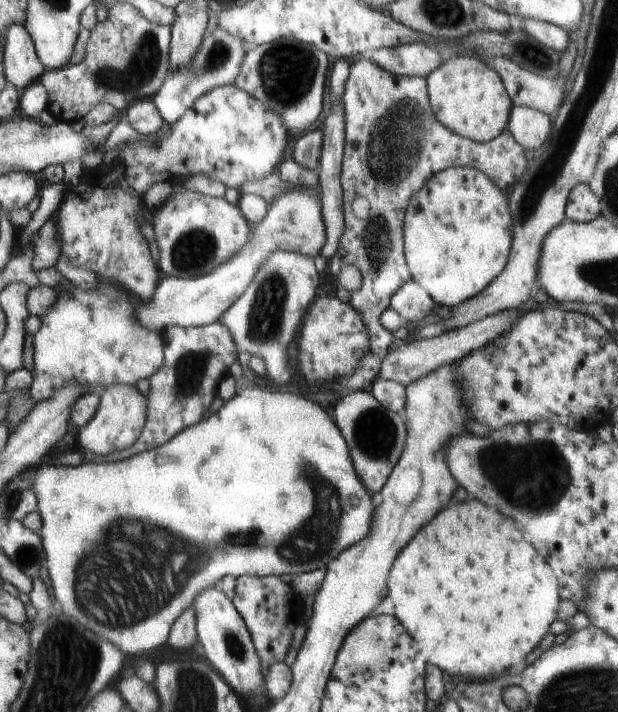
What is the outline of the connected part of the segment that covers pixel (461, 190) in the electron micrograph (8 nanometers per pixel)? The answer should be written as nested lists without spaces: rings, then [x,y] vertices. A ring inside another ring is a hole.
[[[464,166],[449,167],[441,171],[439,175],[432,176],[432,180],[428,180],[428,188],[422,188],[408,204],[406,222],[403,224],[407,266],[408,269],[412,268],[411,278],[430,294],[434,303],[454,309],[454,306],[459,306],[462,302],[468,300],[468,298],[473,298],[476,294],[480,295],[480,292],[486,291],[496,280],[496,276],[502,275],[504,268],[507,267],[512,248],[514,218],[511,214],[511,200],[506,200],[498,188],[500,186],[496,184],[496,180],[492,180],[492,176],[480,172],[478,168]]]

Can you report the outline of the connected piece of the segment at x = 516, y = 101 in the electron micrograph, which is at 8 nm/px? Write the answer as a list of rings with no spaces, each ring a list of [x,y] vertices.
[[[572,41],[568,44],[568,50],[562,51],[559,54],[558,76],[556,78],[543,78],[522,69],[518,64],[510,62],[508,58],[483,58],[484,64],[488,64],[492,70],[496,70],[500,74],[500,78],[504,80],[504,88],[508,90],[508,96],[511,97],[512,103],[515,106],[526,106],[527,108],[535,109],[539,112],[547,113],[548,116],[558,116],[558,110],[564,102],[566,95],[566,82],[572,71],[574,60],[576,58],[578,46]]]

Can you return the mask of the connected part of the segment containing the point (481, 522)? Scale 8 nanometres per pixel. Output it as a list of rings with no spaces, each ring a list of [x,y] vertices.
[[[469,498],[465,502],[452,503],[439,513],[424,527],[418,535],[400,552],[395,566],[391,569],[387,577],[388,596],[394,605],[394,617],[403,624],[404,628],[417,646],[420,648],[419,657],[424,658],[426,663],[436,666],[441,672],[448,672],[451,676],[462,676],[462,678],[492,678],[492,676],[501,677],[508,672],[515,664],[520,663],[534,648],[540,643],[540,640],[551,632],[552,620],[556,620],[558,614],[558,604],[560,604],[560,592],[554,572],[546,564],[546,560],[536,552],[536,548],[526,542],[525,534],[520,530],[514,520],[502,516],[498,520],[498,510],[494,510],[490,505],[483,504],[482,501]]]

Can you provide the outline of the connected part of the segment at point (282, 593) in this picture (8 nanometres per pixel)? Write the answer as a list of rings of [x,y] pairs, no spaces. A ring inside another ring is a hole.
[[[241,575],[236,580],[236,596],[232,599],[236,609],[247,624],[254,639],[256,652],[262,661],[264,676],[276,662],[284,662],[293,641],[296,627],[300,623],[294,610],[297,593],[291,584],[284,583],[278,576]]]

